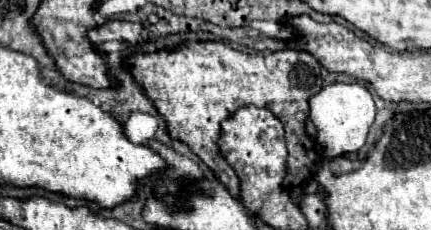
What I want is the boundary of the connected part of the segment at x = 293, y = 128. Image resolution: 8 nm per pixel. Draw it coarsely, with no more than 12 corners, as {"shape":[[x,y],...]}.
{"shape":[[221,41],[129,57],[135,79],[235,199],[221,121],[247,105],[285,127],[283,189],[311,179],[323,87],[311,53]]}

